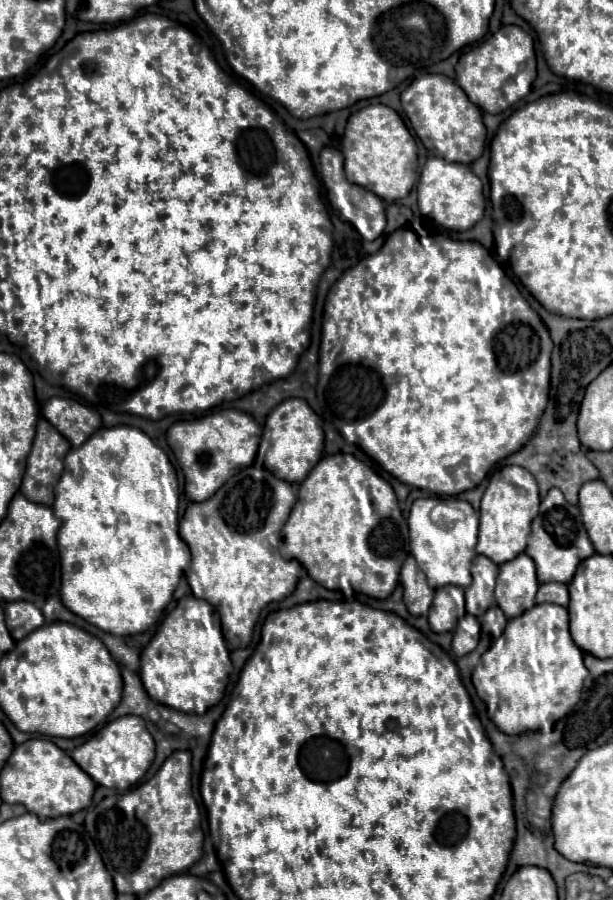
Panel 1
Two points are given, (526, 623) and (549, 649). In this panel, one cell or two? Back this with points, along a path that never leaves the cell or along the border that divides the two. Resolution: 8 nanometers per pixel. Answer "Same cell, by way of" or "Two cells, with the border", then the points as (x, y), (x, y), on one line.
Same cell, by way of (541, 643), (547, 650)

